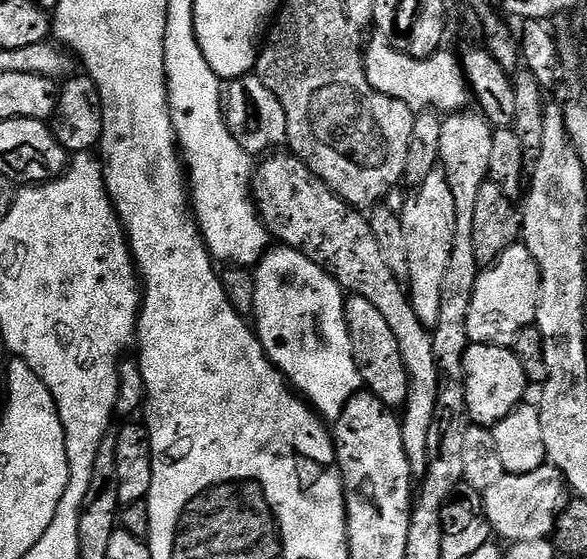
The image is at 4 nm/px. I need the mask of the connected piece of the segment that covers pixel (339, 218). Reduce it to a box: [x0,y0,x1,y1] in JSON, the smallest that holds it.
[253,152,440,479]

